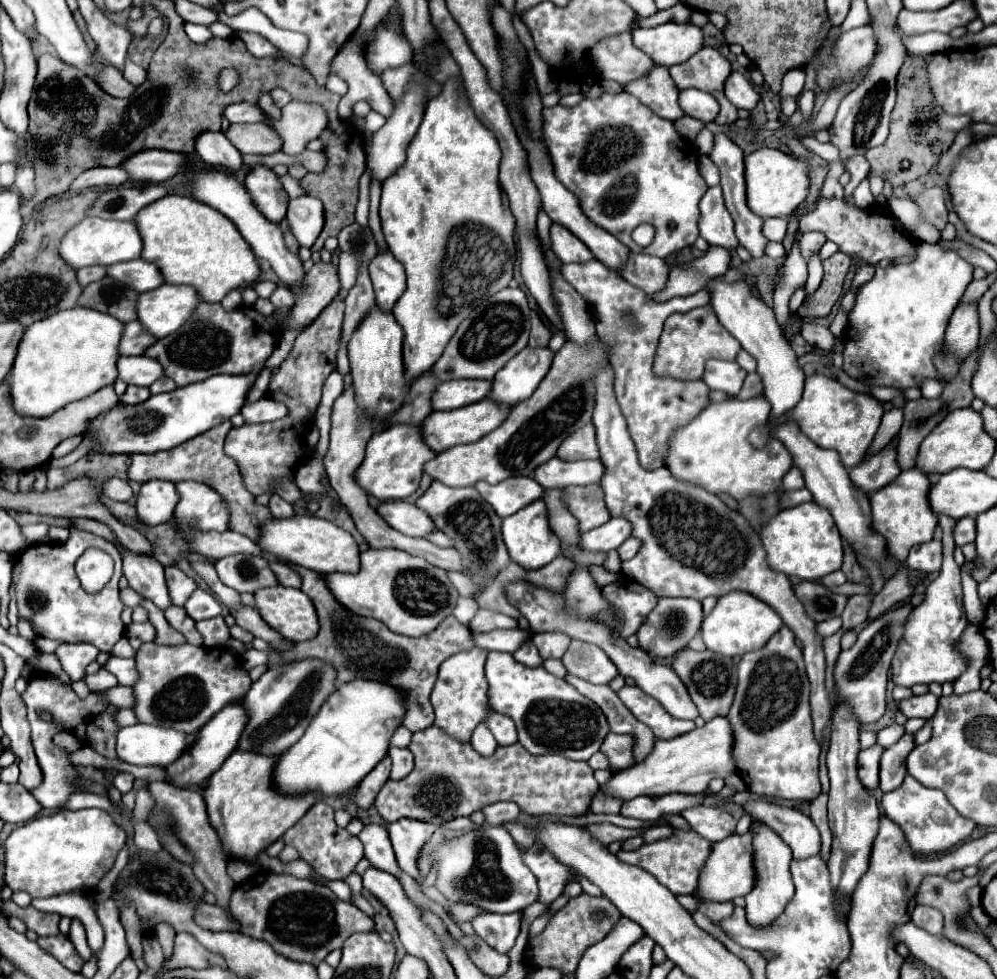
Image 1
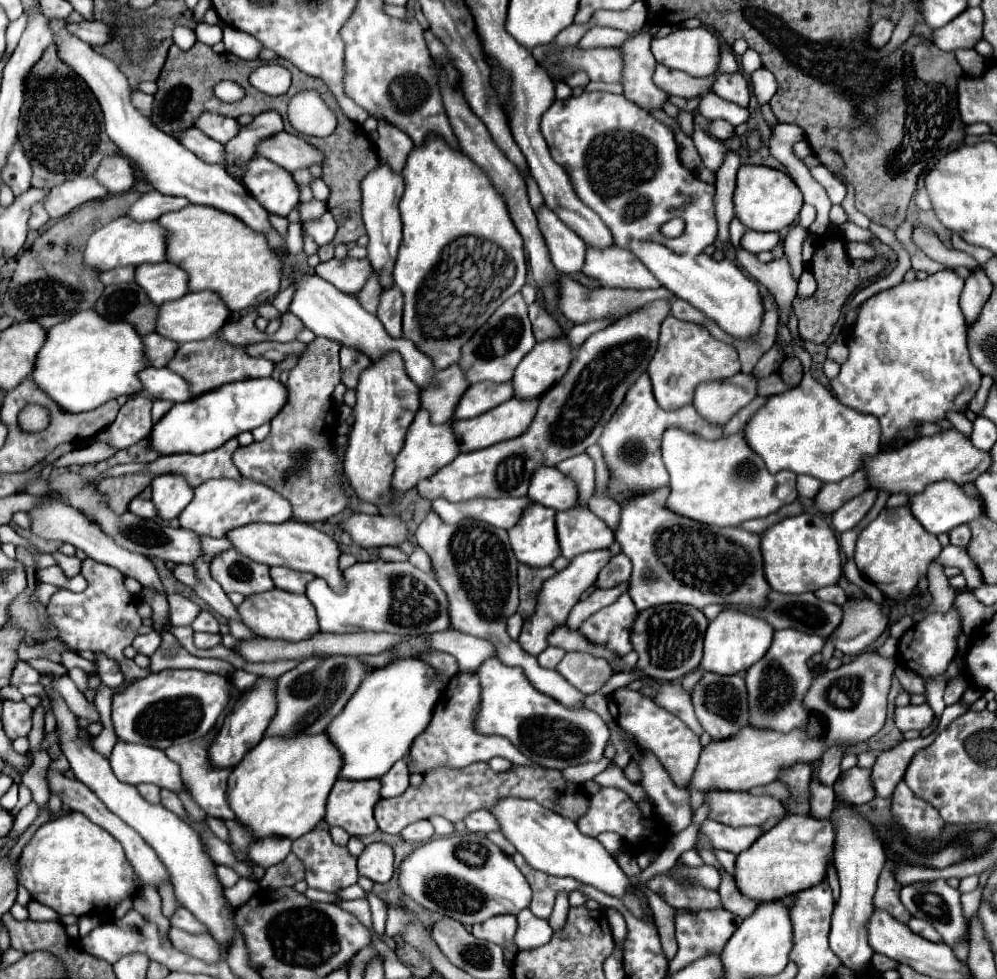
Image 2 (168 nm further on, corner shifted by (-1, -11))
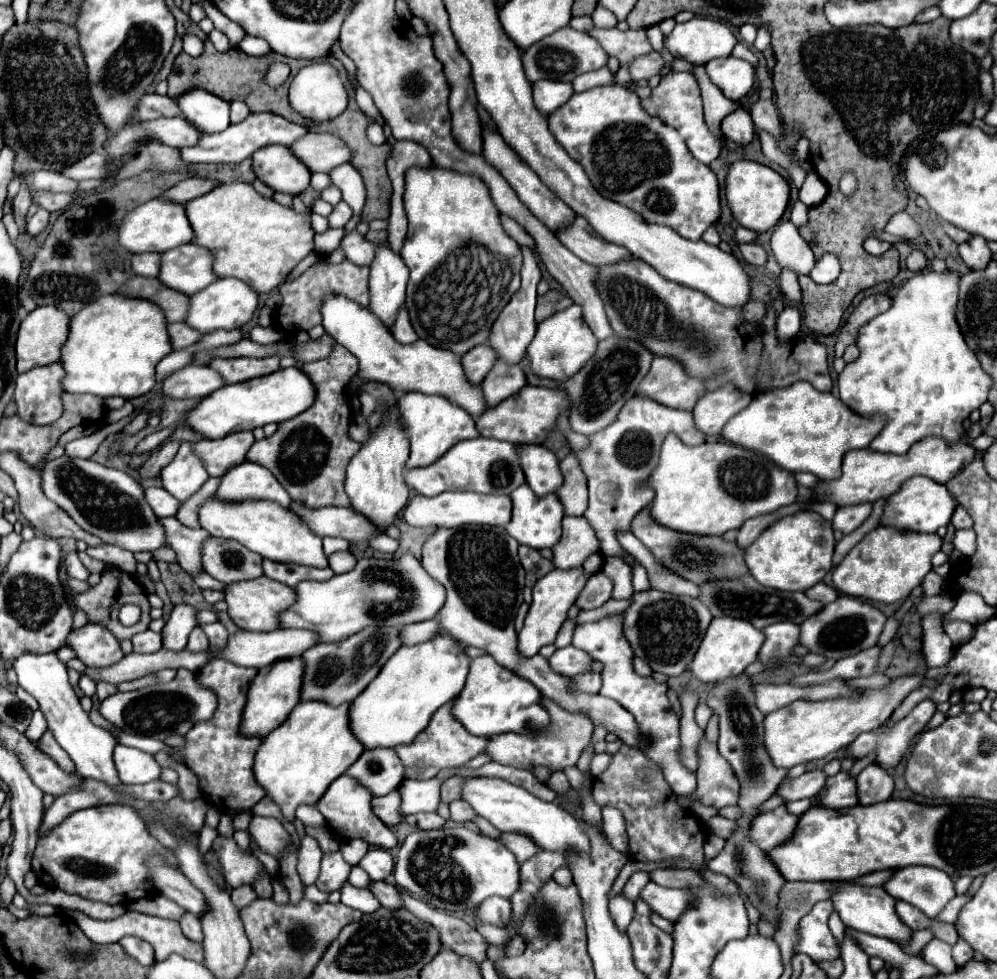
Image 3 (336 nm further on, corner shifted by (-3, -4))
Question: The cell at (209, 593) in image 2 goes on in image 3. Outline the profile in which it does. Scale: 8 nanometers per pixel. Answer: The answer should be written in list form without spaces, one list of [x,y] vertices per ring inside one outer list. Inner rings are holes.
[[[158,518],[160,524],[164,524],[164,532],[166,532],[166,542],[168,546],[176,552],[176,562],[188,572],[188,574],[198,574],[202,570],[200,564],[200,548],[202,542],[210,536],[208,532],[204,532],[204,528],[192,530],[182,526],[176,518]]]

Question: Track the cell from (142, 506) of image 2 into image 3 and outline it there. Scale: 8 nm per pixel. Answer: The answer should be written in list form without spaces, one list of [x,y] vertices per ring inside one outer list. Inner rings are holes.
[[[148,488],[146,490],[146,500],[150,504],[150,508],[154,510],[154,514],[158,518],[164,516],[176,516],[178,508],[180,508],[180,500],[176,500],[168,490],[164,488]]]

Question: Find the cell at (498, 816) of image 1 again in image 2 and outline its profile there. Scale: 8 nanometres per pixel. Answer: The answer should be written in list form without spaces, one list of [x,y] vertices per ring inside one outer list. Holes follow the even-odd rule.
[[[478,809],[474,813],[470,813],[464,819],[466,827],[474,833],[492,833],[492,831],[500,831],[500,823],[496,821],[496,817],[488,811],[488,809]]]

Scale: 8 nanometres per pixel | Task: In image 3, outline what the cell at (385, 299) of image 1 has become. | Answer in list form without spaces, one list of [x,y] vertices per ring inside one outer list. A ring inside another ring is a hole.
[[[406,308],[400,310],[398,318],[396,318],[396,324],[392,326],[392,336],[400,342],[400,344],[412,344],[418,340],[418,334],[414,332],[412,324],[410,324],[410,318],[408,318],[408,312]]]

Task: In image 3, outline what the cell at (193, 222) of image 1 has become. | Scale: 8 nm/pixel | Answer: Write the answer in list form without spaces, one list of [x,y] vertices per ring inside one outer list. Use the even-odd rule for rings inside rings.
[[[246,182],[220,184],[202,198],[190,200],[186,212],[196,232],[194,242],[212,248],[216,256],[216,274],[220,278],[240,278],[252,284],[258,294],[276,290],[286,282],[286,276],[296,264],[314,250],[316,232],[310,224],[312,212],[298,214],[272,198],[264,198]]]

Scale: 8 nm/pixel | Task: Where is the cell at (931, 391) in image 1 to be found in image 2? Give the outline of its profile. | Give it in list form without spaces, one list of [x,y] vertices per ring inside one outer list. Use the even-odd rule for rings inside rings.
[[[948,413],[946,419],[948,419],[958,431],[962,431],[962,433],[966,433],[966,435],[970,437],[970,433],[972,433],[972,423],[964,417],[964,413]]]

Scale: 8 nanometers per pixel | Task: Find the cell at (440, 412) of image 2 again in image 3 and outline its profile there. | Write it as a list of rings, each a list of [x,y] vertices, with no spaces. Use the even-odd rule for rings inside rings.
[[[480,344],[472,348],[468,354],[462,356],[462,364],[464,364],[464,372],[468,380],[472,380],[474,384],[476,382],[480,384],[486,378],[486,374],[492,370],[496,360],[498,360],[498,354],[488,344]]]

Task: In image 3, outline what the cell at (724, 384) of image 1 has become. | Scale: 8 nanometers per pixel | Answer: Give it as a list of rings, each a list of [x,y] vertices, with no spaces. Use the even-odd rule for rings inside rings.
[[[726,384],[716,392],[706,392],[692,410],[694,424],[702,434],[716,436],[732,416],[750,404],[750,400],[752,396],[732,388],[732,384]]]

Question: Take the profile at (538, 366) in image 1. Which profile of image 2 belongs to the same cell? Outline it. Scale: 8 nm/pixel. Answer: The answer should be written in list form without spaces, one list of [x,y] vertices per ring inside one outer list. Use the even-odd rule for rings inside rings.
[[[566,337],[536,343],[514,371],[514,397],[526,401],[542,397],[542,393],[546,393],[558,379],[562,379],[572,357],[574,353],[566,343]]]

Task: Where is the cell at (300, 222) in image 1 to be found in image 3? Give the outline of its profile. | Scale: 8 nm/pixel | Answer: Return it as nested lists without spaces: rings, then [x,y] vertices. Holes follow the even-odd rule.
[[[340,202],[334,206],[328,222],[330,222],[330,228],[344,228],[350,218],[352,218],[352,208],[346,202]]]

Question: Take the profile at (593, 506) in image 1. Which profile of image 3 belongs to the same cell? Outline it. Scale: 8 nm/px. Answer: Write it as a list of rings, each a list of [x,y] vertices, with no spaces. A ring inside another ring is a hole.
[[[566,516],[562,520],[562,526],[564,526],[562,538],[556,544],[556,548],[552,548],[554,568],[558,570],[580,568],[590,554],[600,552],[600,544],[588,520]]]

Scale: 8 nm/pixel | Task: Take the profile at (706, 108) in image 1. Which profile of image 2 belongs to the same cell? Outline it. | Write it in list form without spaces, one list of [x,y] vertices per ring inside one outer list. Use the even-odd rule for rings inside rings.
[[[712,119],[712,121],[708,121],[706,131],[712,137],[720,139],[720,141],[726,141],[726,139],[730,139],[734,135],[734,127],[728,121],[724,121],[724,119]]]

